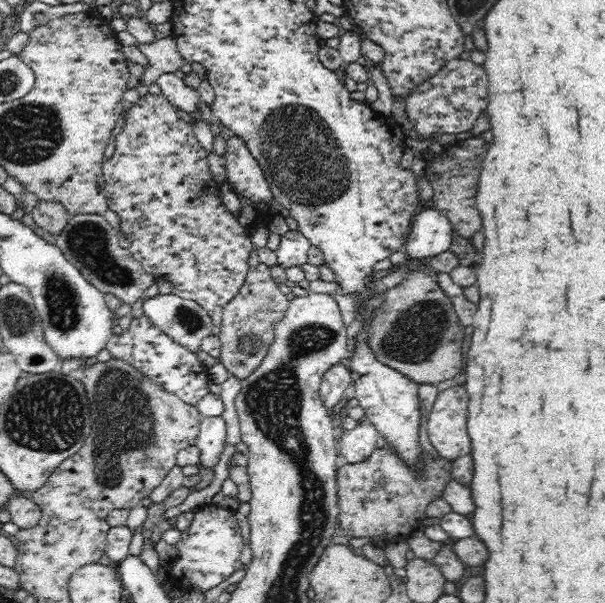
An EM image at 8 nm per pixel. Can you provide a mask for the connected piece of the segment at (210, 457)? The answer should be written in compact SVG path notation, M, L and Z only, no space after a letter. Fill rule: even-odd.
M205 416L201 420L200 431L193 443L199 448L199 467L215 467L221 459L226 439L226 424L222 416Z

